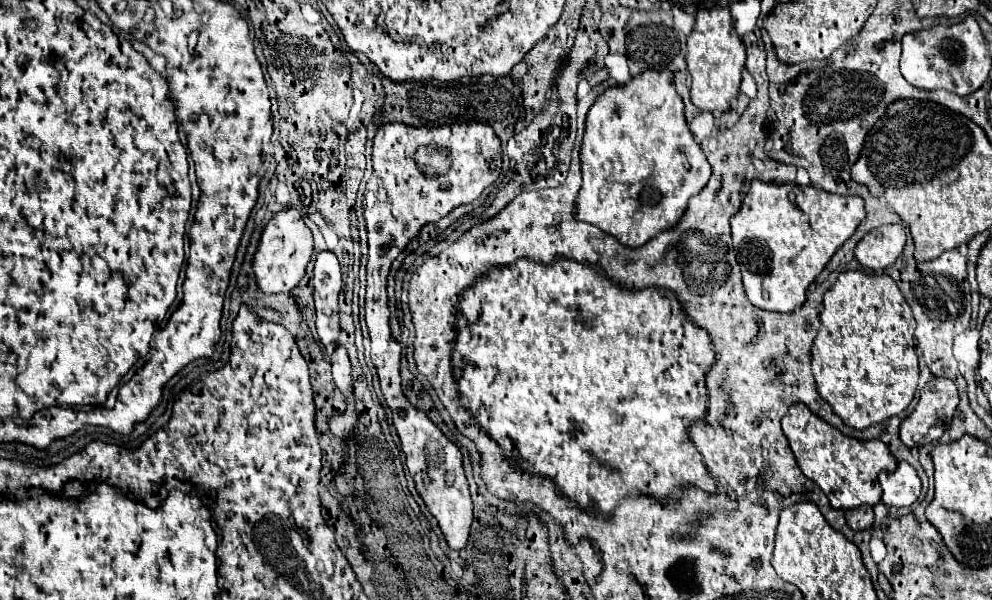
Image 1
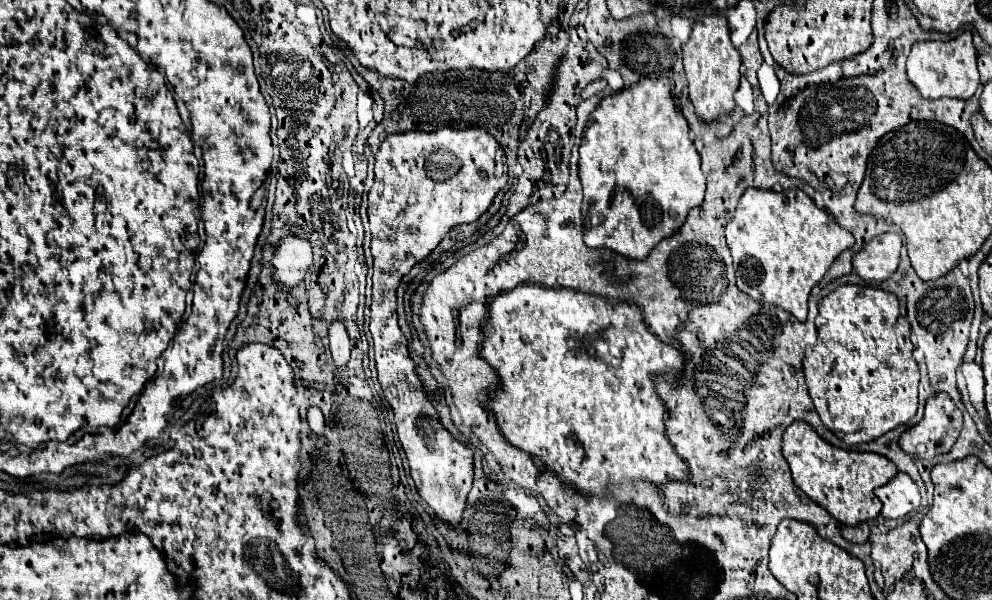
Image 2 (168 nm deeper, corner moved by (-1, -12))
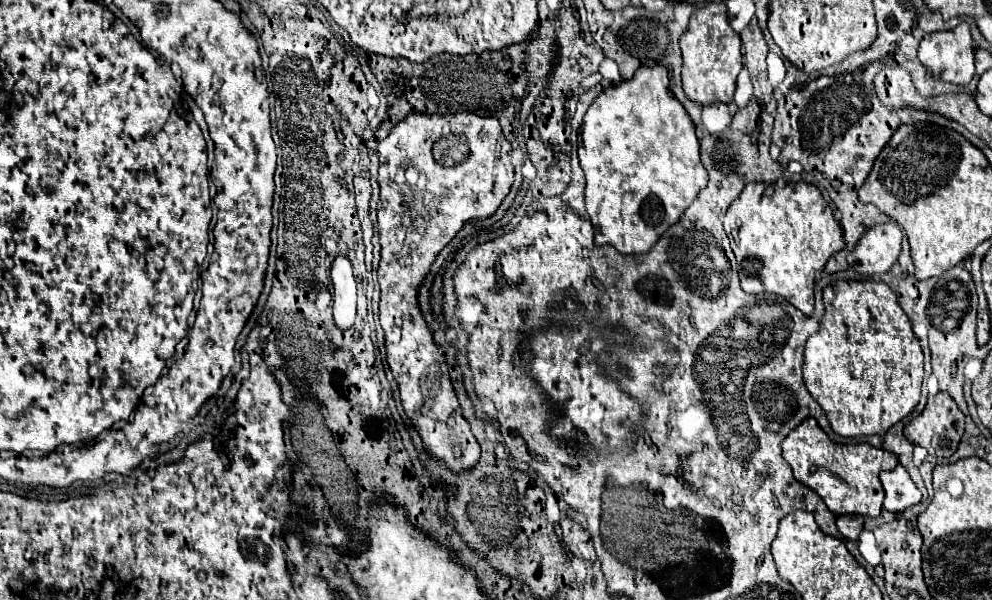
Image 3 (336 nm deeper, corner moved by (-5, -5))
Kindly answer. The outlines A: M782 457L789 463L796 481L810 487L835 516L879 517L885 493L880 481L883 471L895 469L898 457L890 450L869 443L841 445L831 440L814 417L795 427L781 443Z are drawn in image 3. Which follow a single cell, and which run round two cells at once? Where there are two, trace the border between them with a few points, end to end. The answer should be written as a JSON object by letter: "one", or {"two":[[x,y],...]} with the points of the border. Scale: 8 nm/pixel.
{"A":"one"}

